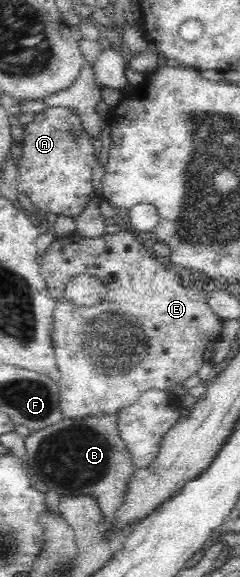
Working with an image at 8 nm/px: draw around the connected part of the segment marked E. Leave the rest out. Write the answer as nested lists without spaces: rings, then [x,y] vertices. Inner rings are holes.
[[[119,232],[95,240],[76,234],[56,238],[39,262],[47,294],[53,299],[49,315],[50,345],[60,371],[58,386],[64,417],[118,413],[150,389],[165,391],[171,385],[185,381],[215,353],[216,344],[221,340],[222,321],[208,305],[210,292],[185,287],[179,270],[159,262],[150,246],[141,243],[135,235]],[[79,273],[99,276],[108,285],[109,295],[102,304],[77,307],[61,297],[63,283]]]

